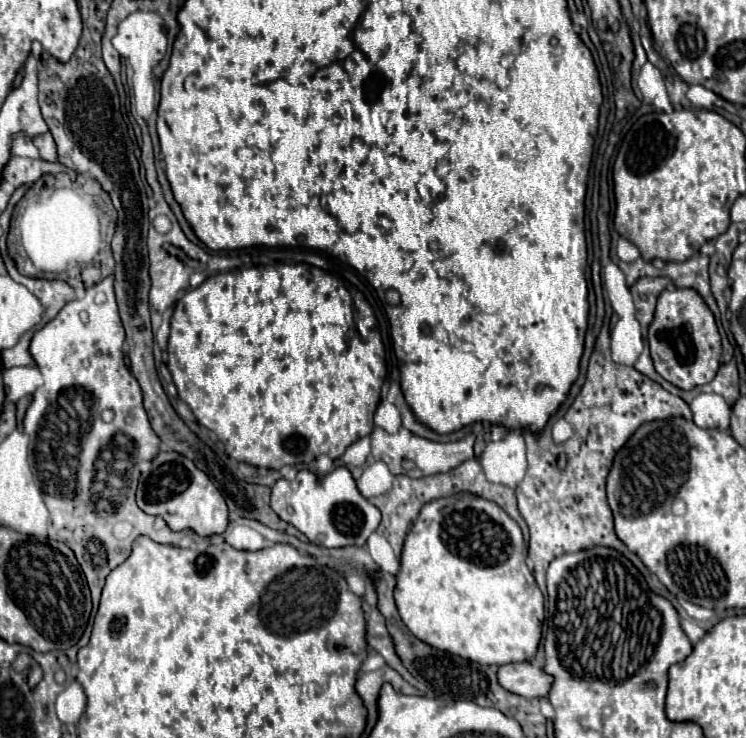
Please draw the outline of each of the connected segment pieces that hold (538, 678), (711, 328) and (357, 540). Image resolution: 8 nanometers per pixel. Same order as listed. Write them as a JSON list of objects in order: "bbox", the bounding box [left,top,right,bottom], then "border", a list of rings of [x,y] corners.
[{"bbox":[497,661,553,699],"border":[[[527,661],[501,665],[497,671],[497,679],[501,687],[527,699],[547,697],[547,691],[553,683],[553,679],[547,673],[543,673],[539,667],[533,667]]]},{"bbox":[647,289,721,391],"border":[[[665,289],[657,299],[647,341],[655,371],[671,385],[689,391],[709,383],[721,365],[721,337],[713,313],[705,311],[705,301],[693,289]]]},{"bbox":[271,467,381,549],"border":[[[337,467],[321,477],[311,473],[309,469],[301,469],[293,483],[279,479],[273,485],[271,507],[283,521],[299,529],[311,543],[327,549],[351,545],[363,547],[369,535],[381,523],[381,511],[377,511],[377,507],[359,493],[357,483],[347,467]]]}]

